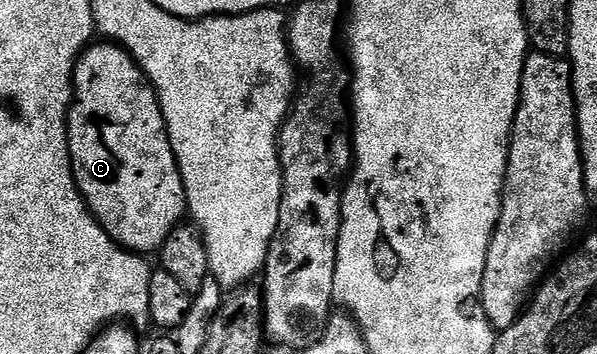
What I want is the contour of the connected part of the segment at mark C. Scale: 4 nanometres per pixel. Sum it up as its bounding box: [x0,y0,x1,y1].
[66,42,187,254]

